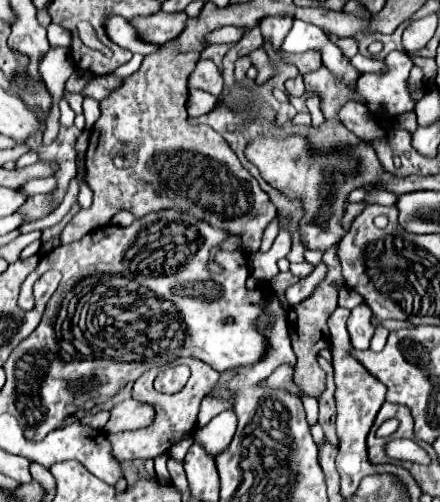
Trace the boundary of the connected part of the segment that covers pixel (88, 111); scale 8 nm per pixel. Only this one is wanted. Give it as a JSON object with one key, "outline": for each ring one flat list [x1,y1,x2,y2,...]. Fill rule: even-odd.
{"outline":[[84,97,84,117,86,117,86,125,84,125,84,131,88,131,92,125,94,125,94,121,98,119,98,115,100,115,100,109,98,109,98,101,96,99,92,99,92,97]]}

